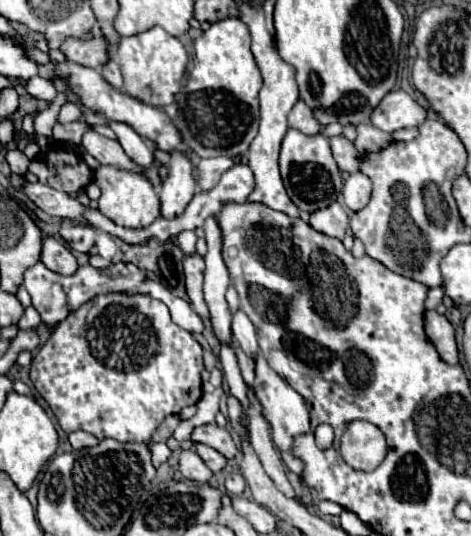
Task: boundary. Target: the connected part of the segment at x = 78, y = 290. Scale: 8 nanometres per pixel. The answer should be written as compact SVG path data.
M42 262L34 264L32 268L28 268L24 272L24 288L28 290L28 294L32 296L32 306L38 310L38 314L42 316L42 322L54 330L70 312L78 310L82 304L86 304L88 300L100 296L100 294L110 294L110 292L126 292L126 294L148 294L156 300L162 300L170 314L172 314L172 320L174 324L182 326L184 330L188 332L202 332L204 326L202 326L202 320L200 316L190 308L190 304L184 300L184 298L178 298L174 296L172 292L168 292L160 282L156 280L150 280L144 272L140 272L140 268L136 268L132 262L116 262L112 264L110 268L94 268L90 264L86 266L80 266L72 276L62 276L62 274L56 274L52 270L48 270Z

